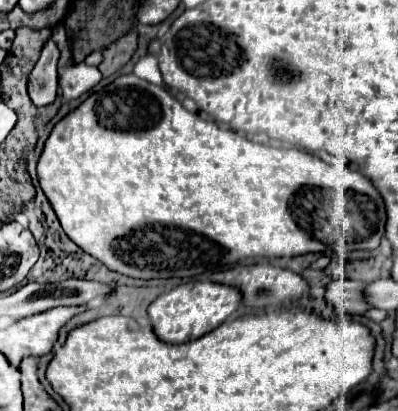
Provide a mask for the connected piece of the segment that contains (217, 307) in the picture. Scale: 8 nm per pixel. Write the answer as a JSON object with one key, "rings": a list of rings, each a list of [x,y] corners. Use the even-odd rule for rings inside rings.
{"rings":[[[187,282],[171,292],[161,294],[151,306],[149,306],[149,318],[153,322],[155,334],[159,334],[161,340],[167,340],[171,344],[181,344],[187,340],[197,340],[199,336],[205,336],[207,332],[215,330],[221,322],[233,316],[241,304],[241,292],[235,286],[229,284],[217,284],[217,282]]]}

